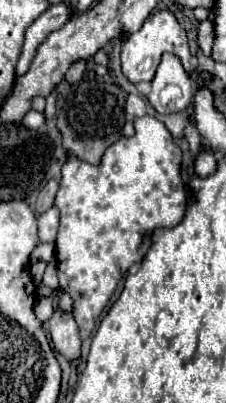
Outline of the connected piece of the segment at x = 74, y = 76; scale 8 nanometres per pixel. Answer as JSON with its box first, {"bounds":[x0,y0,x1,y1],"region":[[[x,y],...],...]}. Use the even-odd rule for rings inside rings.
{"bounds":[66,60,86,84],"region":[[[76,60],[76,62],[68,68],[68,72],[66,72],[66,80],[68,80],[70,84],[80,82],[82,76],[84,76],[84,72],[86,72],[86,60]]]}

